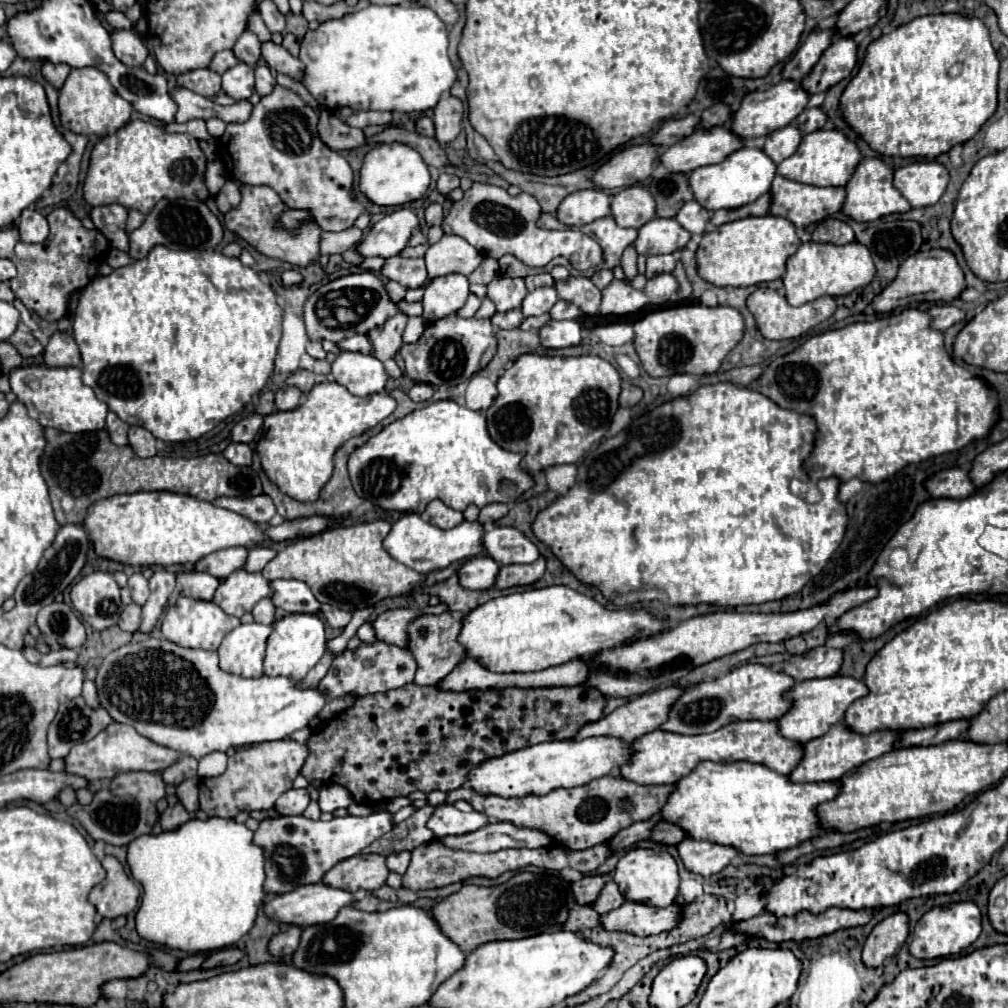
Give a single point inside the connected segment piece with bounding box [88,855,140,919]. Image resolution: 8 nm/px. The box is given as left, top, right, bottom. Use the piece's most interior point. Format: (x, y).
(117, 895)

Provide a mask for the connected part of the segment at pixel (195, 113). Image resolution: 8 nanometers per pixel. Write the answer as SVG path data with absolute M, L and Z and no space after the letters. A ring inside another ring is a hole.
M176 89L172 97L178 103L178 113L176 113L178 123L190 121L190 119L204 119L204 97L188 89Z

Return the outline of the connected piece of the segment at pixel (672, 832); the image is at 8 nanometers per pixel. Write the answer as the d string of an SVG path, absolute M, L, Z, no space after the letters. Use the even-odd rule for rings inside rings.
M660 821L654 829L652 829L652 839L658 843L666 843L666 845L678 845L682 839L686 837L686 831L670 821Z

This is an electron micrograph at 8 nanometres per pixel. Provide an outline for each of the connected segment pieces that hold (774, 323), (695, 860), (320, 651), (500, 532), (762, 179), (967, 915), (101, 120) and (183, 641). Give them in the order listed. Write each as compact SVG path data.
M760 287L760 289L756 289L756 291L748 297L748 309L750 309L750 313L754 315L756 325L758 325L760 333L762 333L766 339L782 341L782 339L800 337L800 335L804 335L806 331L810 331L812 327L816 327L818 323L826 321L826 319L836 311L836 301L834 301L832 297L820 297L820 299L810 301L810 303L802 305L802 307L792 307L782 293L772 291L772 289L768 289L768 287Z
M686 837L678 845L678 853L686 869L702 877L720 873L726 865L730 865L738 857L738 851L734 847L718 845L712 841L696 841L692 837Z
M292 613L274 623L274 631L268 637L266 657L264 657L264 675L284 675L292 681L302 681L306 673L320 661L326 651L326 631L324 621L318 615Z
M492 527L484 535L484 547L498 565L532 563L540 557L538 547L516 527Z
M742 147L740 151L728 155L722 163L706 165L690 173L690 187L694 191L694 199L704 205L708 211L718 209L738 209L740 205L748 205L770 191L776 175L776 163L756 147Z
M954 903L948 907L934 907L932 911L924 913L922 919L918 921L912 941L910 941L910 953L916 959L938 959L938 957L952 957L968 949L980 935L982 923L980 923L980 909L970 903Z
M84 67L84 69L72 69L64 87L60 89L60 121L66 129L82 135L110 135L118 131L124 123L128 123L132 105L124 101L116 89L110 85L108 77L98 71L96 67Z
M180 595L176 605L172 605L162 617L162 637L180 645L180 647L194 647L194 649L218 649L224 635L240 625L238 617L224 613L212 601L198 601L186 595Z

